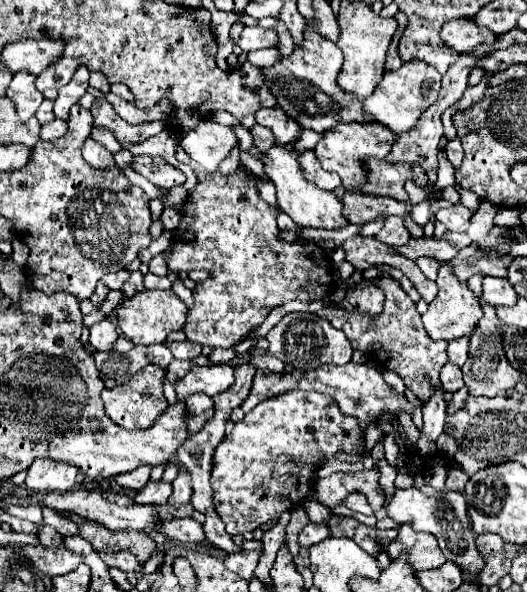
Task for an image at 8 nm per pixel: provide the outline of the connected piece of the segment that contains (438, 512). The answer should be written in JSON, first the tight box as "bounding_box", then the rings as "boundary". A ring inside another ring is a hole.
{"bounding_box":[387,487,483,573],"boundary":[[[395,487],[395,493],[391,495],[391,499],[387,503],[387,517],[399,525],[409,523],[417,531],[427,531],[427,533],[435,535],[439,539],[439,547],[441,547],[443,555],[449,561],[461,565],[467,573],[477,573],[483,567],[483,559],[479,557],[477,547],[475,547],[477,535],[473,533],[473,529],[469,525],[469,513],[467,513],[463,493],[445,491],[441,495],[429,497],[419,487],[407,487],[407,489]]]}

